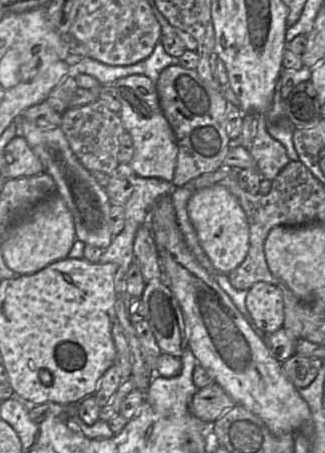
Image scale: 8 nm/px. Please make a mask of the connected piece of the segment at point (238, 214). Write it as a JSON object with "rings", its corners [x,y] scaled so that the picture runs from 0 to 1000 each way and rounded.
{"rings":[[[683,406],[600,419],[575,446],[575,468],[609,532],[652,587],[683,605],[705,605],[754,572],[766,550],[760,477],[732,442]]]}

